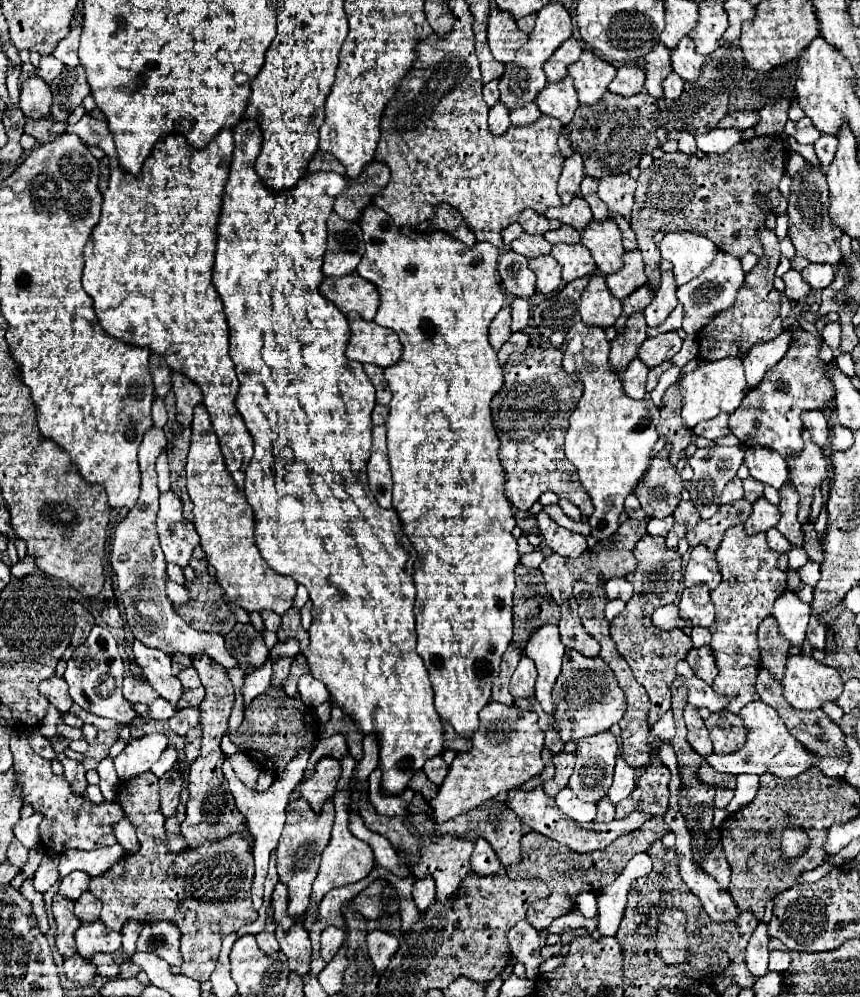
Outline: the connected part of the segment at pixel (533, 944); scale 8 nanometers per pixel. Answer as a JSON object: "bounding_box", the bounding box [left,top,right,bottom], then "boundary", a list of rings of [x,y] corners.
{"bounding_box":[508,919,544,979],"boundary":[[[524,919],[524,921],[518,921],[508,931],[508,941],[510,941],[512,953],[514,953],[514,961],[518,961],[526,967],[528,979],[536,979],[538,967],[544,961],[540,955],[538,931]]]}

